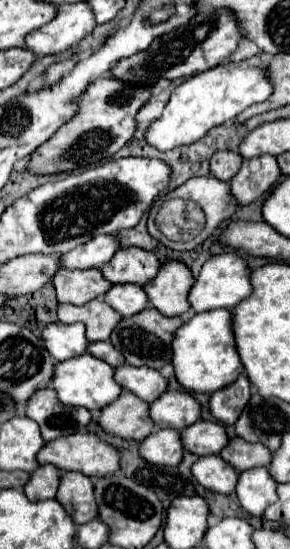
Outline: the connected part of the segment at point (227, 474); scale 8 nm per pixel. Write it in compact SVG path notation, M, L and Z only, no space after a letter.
M220 456L200 458L192 466L192 474L202 486L218 494L232 494L238 480L236 468L232 464L226 464L226 460L222 460Z

